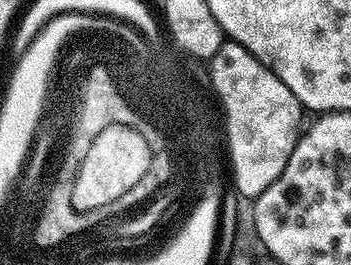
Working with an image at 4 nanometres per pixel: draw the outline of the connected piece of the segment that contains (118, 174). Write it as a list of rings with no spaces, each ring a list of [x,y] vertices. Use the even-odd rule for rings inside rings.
[[[113,122],[102,128],[91,139],[90,149],[84,158],[83,172],[80,177],[79,197],[85,205],[92,206],[95,202],[110,200],[117,192],[131,189],[149,168],[152,157],[149,146],[144,138],[134,129],[119,122]]]

